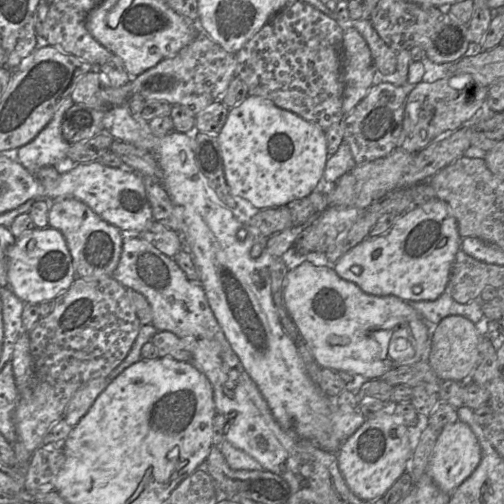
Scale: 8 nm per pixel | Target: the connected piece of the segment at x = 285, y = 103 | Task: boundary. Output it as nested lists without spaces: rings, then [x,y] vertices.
[[[295,2],[285,6],[282,10],[276,13],[272,19],[265,24],[260,31],[255,34],[237,53],[237,67],[236,76],[238,76],[247,86],[248,94],[250,96],[261,96],[271,100],[276,106],[286,109],[302,117],[303,119],[318,125],[321,129],[326,131],[330,126],[336,123],[342,123],[345,115],[342,110],[343,104],[343,77],[342,77],[342,49],[343,49],[343,32],[344,30],[337,23],[336,20],[327,16],[314,6]]]

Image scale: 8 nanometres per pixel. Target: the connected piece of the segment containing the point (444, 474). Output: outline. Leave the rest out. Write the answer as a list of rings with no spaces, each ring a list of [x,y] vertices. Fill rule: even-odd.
[[[458,420],[439,431],[429,458],[427,473],[441,491],[451,496],[460,484],[472,474],[481,458],[482,451],[475,434],[469,425]]]

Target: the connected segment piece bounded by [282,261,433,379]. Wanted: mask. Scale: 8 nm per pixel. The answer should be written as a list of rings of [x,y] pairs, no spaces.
[[[304,261],[298,267],[289,270],[284,280],[282,297],[285,308],[297,326],[302,341],[307,345],[314,360],[321,368],[333,371],[346,371],[360,374],[367,379],[380,379],[382,375],[394,368],[394,362],[381,359],[379,344],[370,336],[375,330],[390,330],[403,327],[409,330],[408,343],[414,353],[421,353],[423,360],[429,356],[429,326],[406,301],[396,296],[373,296],[364,293],[356,284],[340,278],[336,272],[326,266],[316,266]]]

